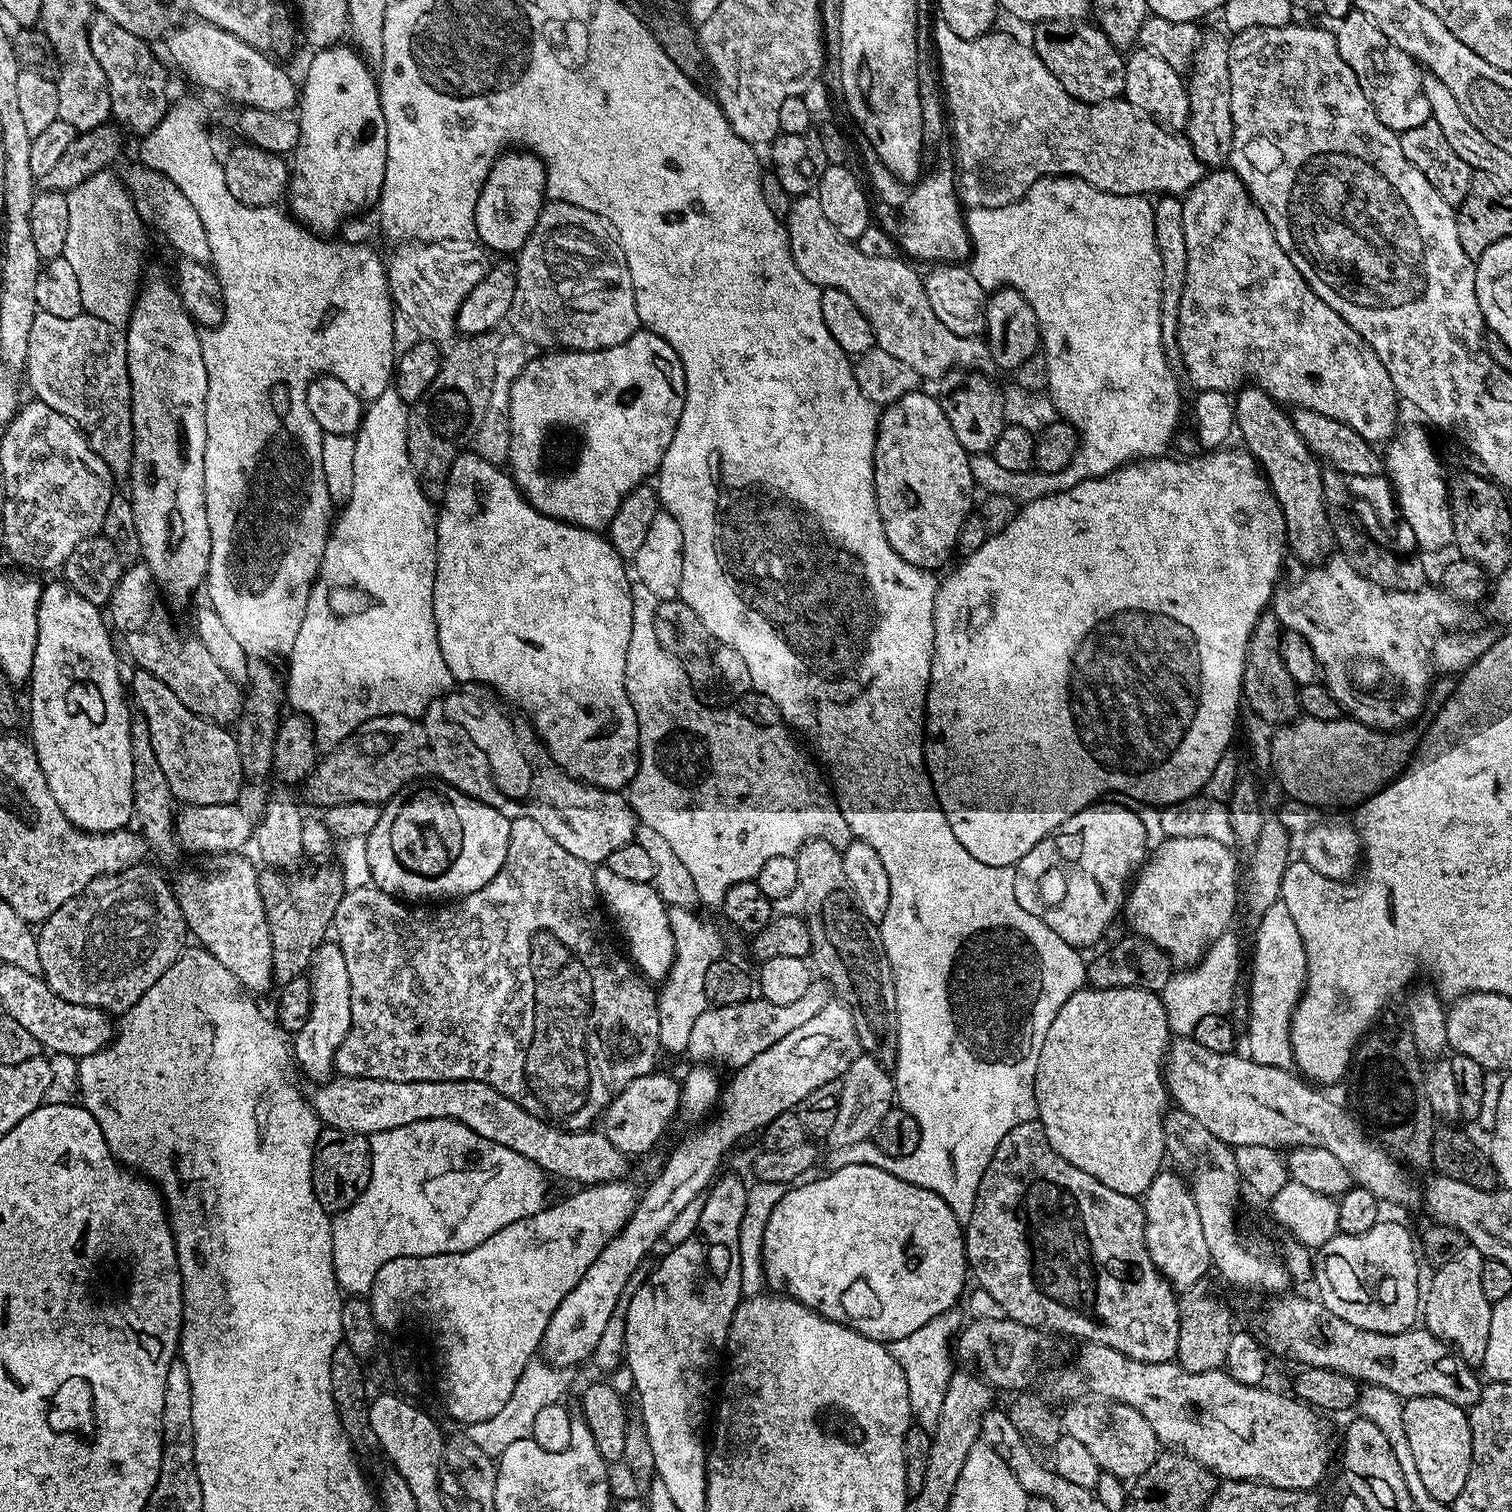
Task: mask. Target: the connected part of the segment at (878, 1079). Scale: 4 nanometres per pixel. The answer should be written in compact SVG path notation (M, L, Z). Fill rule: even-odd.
M862 1054L844 1071L838 1115L834 1118L834 1126L830 1126L830 1134L826 1137L826 1144L830 1147L852 1148L863 1140L871 1141L875 1137L878 1122L886 1118L896 1098L896 1081L893 1073L889 1069L887 1072L884 1068L887 1067L875 1056Z

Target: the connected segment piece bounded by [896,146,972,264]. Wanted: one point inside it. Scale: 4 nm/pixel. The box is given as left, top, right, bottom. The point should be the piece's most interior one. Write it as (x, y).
(942, 235)

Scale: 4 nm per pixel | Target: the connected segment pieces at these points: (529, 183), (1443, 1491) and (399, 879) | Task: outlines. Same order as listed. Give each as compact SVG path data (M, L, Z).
M505 150L492 163L472 216L474 236L489 253L519 253L546 203L546 170L540 157L527 150Z
M1413 1396L1404 1400L1402 1422L1422 1486L1426 1486L1430 1498L1451 1506L1458 1494L1462 1494L1462 1486L1466 1486L1466 1478L1470 1474L1472 1435L1467 1411L1454 1402L1446 1402L1446 1398Z
M435 778L429 779L427 782L406 784L381 807L378 824L374 826L374 830L370 830L370 834L366 837L366 859L370 862L372 884L381 888L384 892L389 892L391 896L407 898L412 902L427 901L424 900L427 896L448 896L444 898L468 896L472 892L482 890L482 886L489 884L498 874L502 862L506 862L506 850L510 846L511 825L512 820L502 815L498 810L494 810L494 806L483 804L481 800L476 800L474 797L466 795L465 792L460 792L457 788L453 788L451 784L445 784Z

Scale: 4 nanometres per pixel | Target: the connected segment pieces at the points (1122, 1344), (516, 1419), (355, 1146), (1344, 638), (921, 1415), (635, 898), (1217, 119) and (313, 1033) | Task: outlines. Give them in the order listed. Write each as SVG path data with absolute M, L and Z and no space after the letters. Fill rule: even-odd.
M1039 1119L1022 1122L1010 1130L1002 1142L988 1159L986 1170L982 1174L982 1182L978 1182L978 1194L974 1198L974 1214L963 1225L964 1253L968 1259L968 1271L971 1279L980 1283L980 1288L1001 1308L1003 1315L1009 1320L1038 1328L1045 1333L1062 1332L1066 1336L1077 1336L1080 1342L1104 1344L1108 1348L1118 1350L1131 1360L1140 1360L1144 1364L1167 1364L1175 1361L1178 1350L1178 1293L1172 1284L1154 1266L1150 1258L1150 1250L1146 1246L1146 1218L1143 1203L1135 1196L1118 1194L1118 1190L1110 1190L1110 1186L1102 1186L1098 1178L1086 1174L1086 1170L1078 1170L1078 1166L1070 1166L1062 1154L1058 1154L1046 1138L1046 1130Z
M534 1358L528 1363L526 1370L522 1370L518 1382L514 1382L514 1394L510 1394L510 1402L506 1402L506 1406L502 1406L502 1410L498 1410L494 1418L467 1425L466 1435L481 1450L486 1450L488 1456L499 1458L506 1450L506 1446L512 1442L531 1437L534 1421L542 1406L558 1404L565 1399L563 1396L567 1394L568 1387L572 1384L572 1374L569 1369L554 1368L551 1364L544 1363L543 1359Z
M325 1127L312 1155L312 1184L316 1200L329 1214L344 1212L366 1190L372 1173L372 1145L369 1137L350 1130Z
M1333 554L1322 564L1289 563L1270 608L1287 631L1302 634L1310 642L1323 683L1341 706L1352 711L1351 719L1377 730L1404 730L1425 711L1434 681L1437 640L1459 625L1456 623L1460 620L1461 605L1436 588L1425 586L1419 592L1395 592L1370 582L1344 556ZM1352 648L1358 654L1372 652L1398 674L1392 680L1382 680L1378 686L1352 688L1344 672L1346 662L1350 664ZM1392 690L1402 690L1398 702L1374 698L1374 694L1388 694Z
M953 1310L938 1314L930 1318L926 1326L914 1330L914 1334L906 1334L906 1338L898 1338L887 1345L888 1353L892 1355L894 1362L898 1362L898 1366L902 1366L902 1374L906 1374L910 1410L917 1425L935 1425L940 1417L942 1402L946 1398L946 1390L954 1371L954 1341L962 1327L958 1313L959 1311Z
M606 866L597 867L595 873L596 892L601 896L603 907L607 909L610 916L612 911L612 916L616 919L625 942L628 943L626 952L633 965L649 981L663 981L668 971L672 969L676 957L674 934L670 930L668 917L669 905L664 903L652 884L630 882L627 878L612 873Z
M1214 32L1205 37L1203 46L1197 49L1191 76L1188 76L1188 101L1190 112L1184 127L1185 139L1191 143L1194 154L1206 168L1223 167L1231 157L1233 146L1233 111L1231 109L1231 86L1229 70L1229 46L1231 41Z
M325 942L316 949L310 965L310 1018L306 1018L306 1026L294 1034L294 1060L312 1082L323 1082L333 1075L338 1046L346 1038L352 1025L350 1018L350 974L346 974L346 958L342 954L339 943Z

